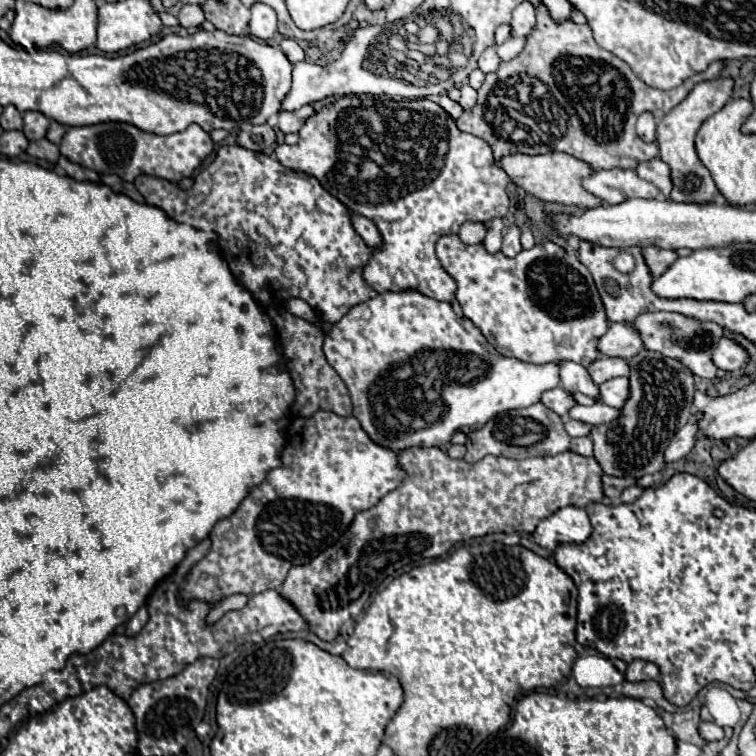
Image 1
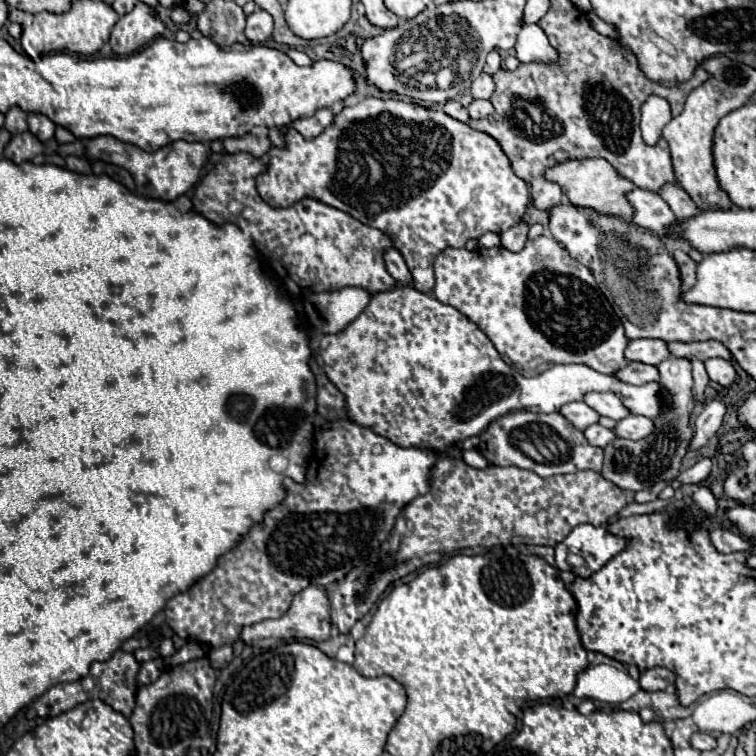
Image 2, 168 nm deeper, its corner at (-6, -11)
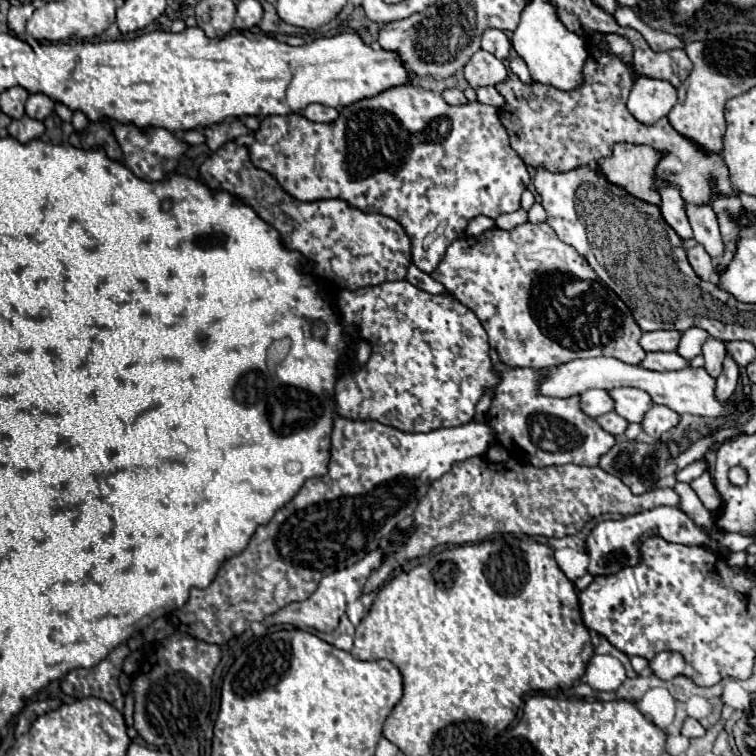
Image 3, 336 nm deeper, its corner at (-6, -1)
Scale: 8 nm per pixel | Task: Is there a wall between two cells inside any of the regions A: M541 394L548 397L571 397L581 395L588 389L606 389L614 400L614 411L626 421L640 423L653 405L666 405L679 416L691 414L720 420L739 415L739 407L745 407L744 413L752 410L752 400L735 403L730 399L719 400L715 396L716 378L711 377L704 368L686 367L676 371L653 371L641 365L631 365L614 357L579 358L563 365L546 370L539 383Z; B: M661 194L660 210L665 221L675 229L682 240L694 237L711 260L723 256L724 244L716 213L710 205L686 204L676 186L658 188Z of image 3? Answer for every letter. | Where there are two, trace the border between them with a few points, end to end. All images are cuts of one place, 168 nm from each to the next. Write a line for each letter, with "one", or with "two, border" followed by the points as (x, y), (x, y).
A: two, border (608, 390), (620, 386), (642, 388), (656, 403)
B: two, border (686, 204), (685, 212), (694, 236)

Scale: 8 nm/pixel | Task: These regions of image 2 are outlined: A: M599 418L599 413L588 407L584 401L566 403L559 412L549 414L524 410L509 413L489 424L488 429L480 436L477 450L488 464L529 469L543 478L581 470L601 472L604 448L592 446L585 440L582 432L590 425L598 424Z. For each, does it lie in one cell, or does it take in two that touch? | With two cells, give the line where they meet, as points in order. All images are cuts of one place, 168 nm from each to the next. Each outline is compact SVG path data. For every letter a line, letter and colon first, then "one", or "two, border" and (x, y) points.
A: two, border (557, 412), (560, 412), (581, 432)

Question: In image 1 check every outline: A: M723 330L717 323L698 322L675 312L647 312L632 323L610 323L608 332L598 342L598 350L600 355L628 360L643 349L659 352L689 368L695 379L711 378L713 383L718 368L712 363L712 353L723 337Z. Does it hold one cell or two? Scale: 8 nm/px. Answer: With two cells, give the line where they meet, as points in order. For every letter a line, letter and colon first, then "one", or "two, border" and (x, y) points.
A: two, border (632, 323), (641, 337), (644, 348)

